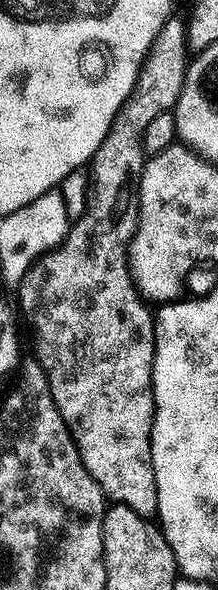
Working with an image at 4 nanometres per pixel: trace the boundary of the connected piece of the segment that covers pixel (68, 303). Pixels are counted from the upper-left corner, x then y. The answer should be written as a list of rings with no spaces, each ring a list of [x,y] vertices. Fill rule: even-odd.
[[[170,16],[152,39],[152,45],[138,71],[128,99],[120,107],[104,143],[90,160],[90,198],[84,215],[72,222],[66,238],[33,261],[29,271],[17,282],[18,301],[28,324],[34,328],[33,360],[44,367],[52,399],[70,429],[80,459],[111,502],[132,507],[141,517],[150,519],[158,512],[156,475],[152,471],[150,432],[154,422],[154,313],[139,297],[130,274],[130,240],[138,226],[138,181],[148,158],[142,150],[142,136],[151,119],[173,110],[188,64],[185,22]]]

